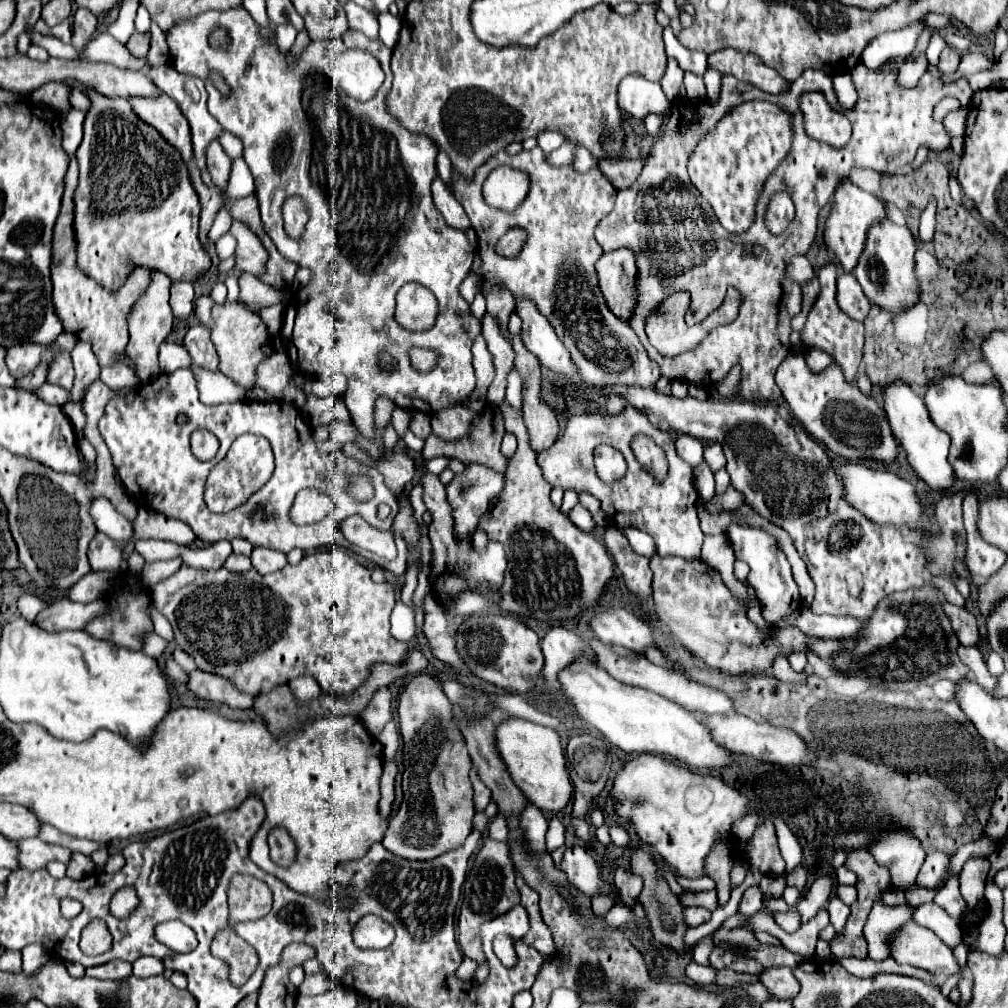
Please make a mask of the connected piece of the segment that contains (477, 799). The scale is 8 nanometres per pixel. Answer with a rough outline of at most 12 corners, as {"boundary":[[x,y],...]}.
{"boundary":[[472,769],[469,778],[474,789],[475,812],[484,811],[491,791]]}

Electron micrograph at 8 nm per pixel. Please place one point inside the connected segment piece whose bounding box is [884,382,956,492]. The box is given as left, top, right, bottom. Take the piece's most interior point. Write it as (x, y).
(926, 446)

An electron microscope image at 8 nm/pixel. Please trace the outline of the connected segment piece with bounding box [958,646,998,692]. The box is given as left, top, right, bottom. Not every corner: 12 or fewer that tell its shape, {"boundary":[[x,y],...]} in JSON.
{"boundary":[[958,646],[958,656],[972,670],[974,680],[992,692],[998,678],[988,674],[976,646]]}

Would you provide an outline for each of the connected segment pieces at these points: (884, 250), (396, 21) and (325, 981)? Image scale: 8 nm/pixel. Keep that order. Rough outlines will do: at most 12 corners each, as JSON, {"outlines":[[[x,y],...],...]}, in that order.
{"outlines":[[[906,226],[868,232],[854,270],[866,298],[892,318],[918,304]],[[390,12],[378,16],[379,38],[394,48],[402,21]],[[324,972],[306,976],[298,994],[316,996],[326,992],[334,980]]]}

